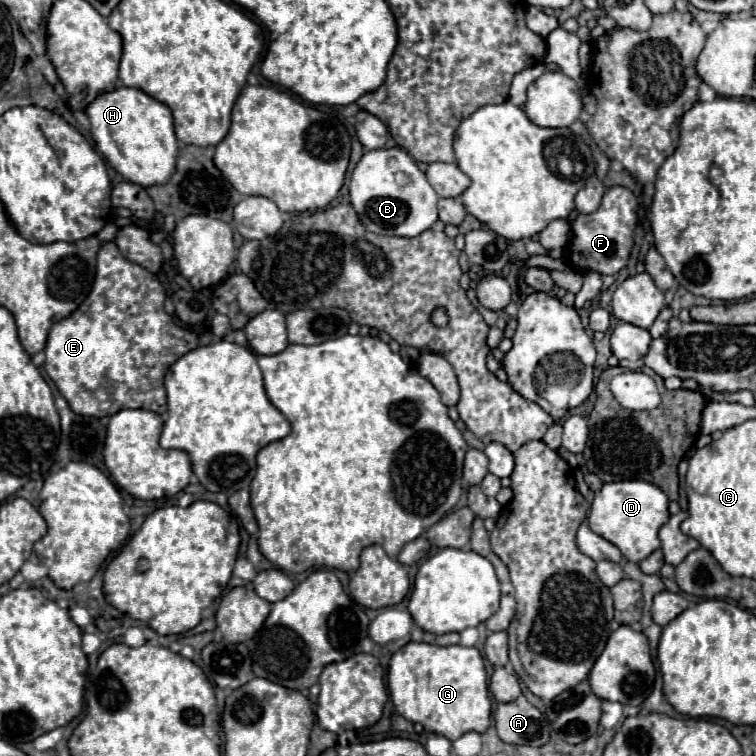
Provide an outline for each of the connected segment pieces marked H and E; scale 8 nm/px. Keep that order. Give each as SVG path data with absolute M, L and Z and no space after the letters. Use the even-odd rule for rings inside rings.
M122 86L98 96L86 108L86 114L92 122L92 138L96 140L98 150L126 180L144 188L166 184L166 180L170 180L178 156L178 140L174 134L172 112L166 104L138 88Z
M106 242L100 252L98 252L98 268L96 268L96 282L88 294L88 298L80 304L80 308L76 312L72 312L68 318L64 320L58 320L52 328L50 328L50 334L48 334L48 342L46 342L46 362L44 362L44 368L48 372L48 376L54 380L54 384L58 386L60 394L68 400L70 408L82 416L94 416L94 418L102 418L102 416L110 416L110 414L116 414L118 410L122 408L146 408L146 410L152 410L156 414L164 414L166 412L166 390L164 390L164 374L168 370L168 366L172 366L182 354L186 354L188 350L194 350L198 346L198 334L188 330L188 328L182 328L174 322L174 318L170 314L164 312L164 288L160 284L160 280L148 272L146 268L138 266L138 264L132 264L130 260L126 260L122 256L122 252L118 250L118 246L114 242ZM108 388L114 388L114 394L108 394L106 390Z

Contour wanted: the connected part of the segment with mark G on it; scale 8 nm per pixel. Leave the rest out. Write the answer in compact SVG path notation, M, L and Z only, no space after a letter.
M408 642L390 658L388 688L396 710L426 730L458 740L466 732L486 732L490 726L488 678L480 652L466 646L436 646Z

